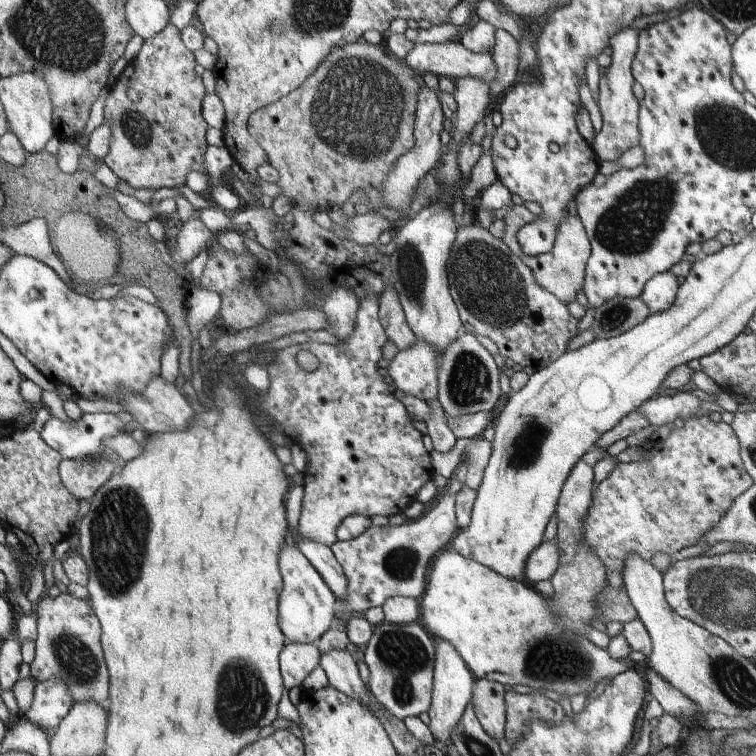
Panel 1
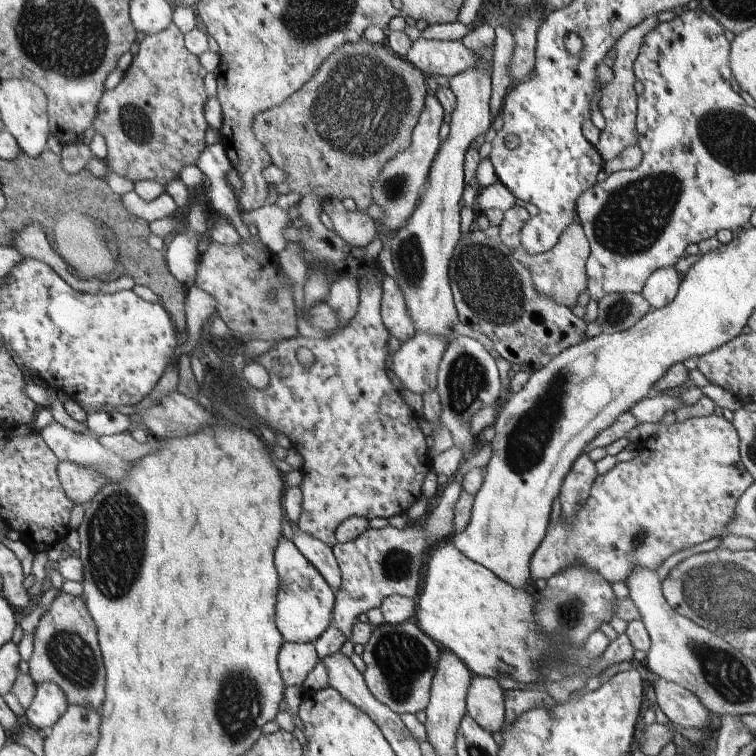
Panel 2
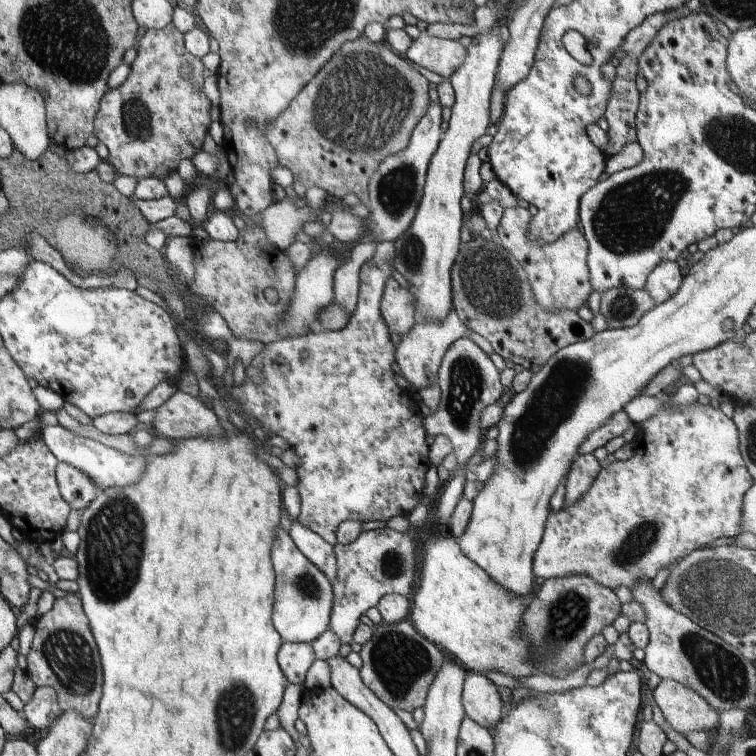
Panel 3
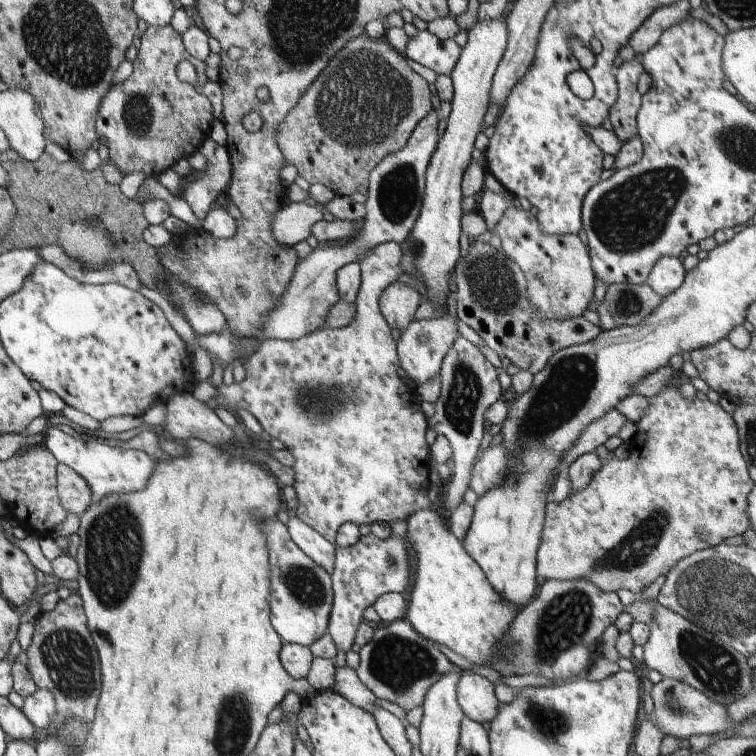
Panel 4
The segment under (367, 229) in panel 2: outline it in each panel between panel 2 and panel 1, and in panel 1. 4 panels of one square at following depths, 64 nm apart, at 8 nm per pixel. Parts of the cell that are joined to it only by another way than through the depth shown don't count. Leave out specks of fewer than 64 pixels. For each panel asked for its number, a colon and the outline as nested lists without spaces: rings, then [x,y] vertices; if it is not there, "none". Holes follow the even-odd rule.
1: [[[329,206],[329,208],[325,208],[325,214],[333,222],[333,226],[339,228],[347,236],[349,242],[355,242],[359,246],[373,246],[373,242],[379,240],[379,236],[385,230],[395,228],[389,222],[385,222],[381,216],[375,216],[371,212],[363,214],[363,216],[355,214],[351,218],[347,218],[341,208]]]

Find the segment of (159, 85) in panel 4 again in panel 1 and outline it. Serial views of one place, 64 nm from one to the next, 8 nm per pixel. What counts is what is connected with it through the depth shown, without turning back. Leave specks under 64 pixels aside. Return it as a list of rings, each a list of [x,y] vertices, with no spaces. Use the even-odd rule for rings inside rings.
[[[167,24],[159,34],[143,40],[137,56],[125,66],[123,74],[117,78],[115,86],[109,88],[103,108],[103,126],[109,128],[109,152],[101,160],[119,182],[139,190],[151,188],[153,192],[161,188],[179,190],[185,186],[185,176],[189,170],[205,174],[203,156],[205,156],[205,122],[201,118],[201,104],[203,104],[203,84],[201,78],[195,74],[195,58],[189,48],[183,44],[181,32]]]

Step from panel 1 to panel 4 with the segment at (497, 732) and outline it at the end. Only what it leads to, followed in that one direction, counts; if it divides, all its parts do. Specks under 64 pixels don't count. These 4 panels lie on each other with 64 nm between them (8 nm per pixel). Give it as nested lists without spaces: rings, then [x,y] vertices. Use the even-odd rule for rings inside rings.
[[[463,672],[455,682],[455,696],[461,714],[477,724],[491,722],[499,710],[495,690],[497,686],[487,678]]]

